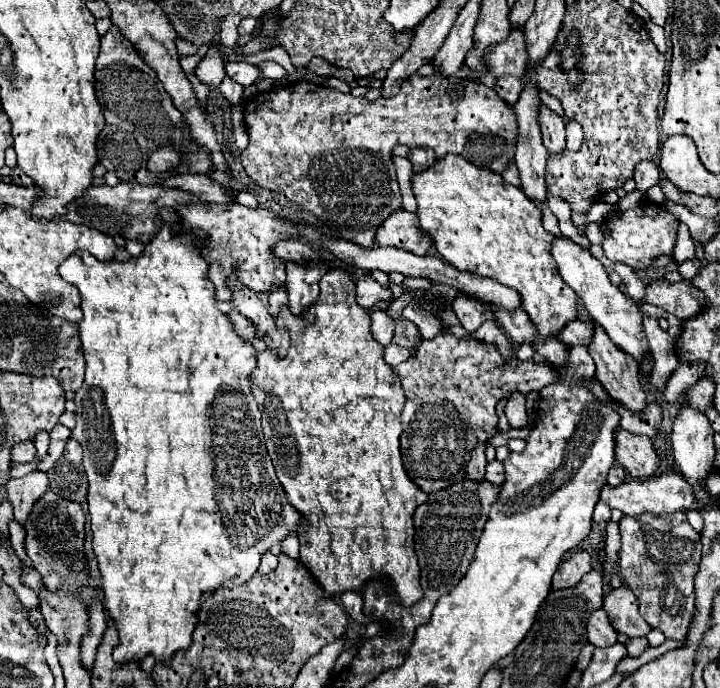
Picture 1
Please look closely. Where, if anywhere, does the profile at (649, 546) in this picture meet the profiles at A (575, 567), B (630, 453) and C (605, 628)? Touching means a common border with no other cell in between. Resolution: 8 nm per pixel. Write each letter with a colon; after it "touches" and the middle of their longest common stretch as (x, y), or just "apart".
A: apart
B: apart
C: apart

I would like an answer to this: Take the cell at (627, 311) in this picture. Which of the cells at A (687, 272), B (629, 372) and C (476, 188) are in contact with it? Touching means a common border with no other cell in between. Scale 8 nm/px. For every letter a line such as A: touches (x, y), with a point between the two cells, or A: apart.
A: apart
B: touches (614, 343)
C: touches (558, 271)

